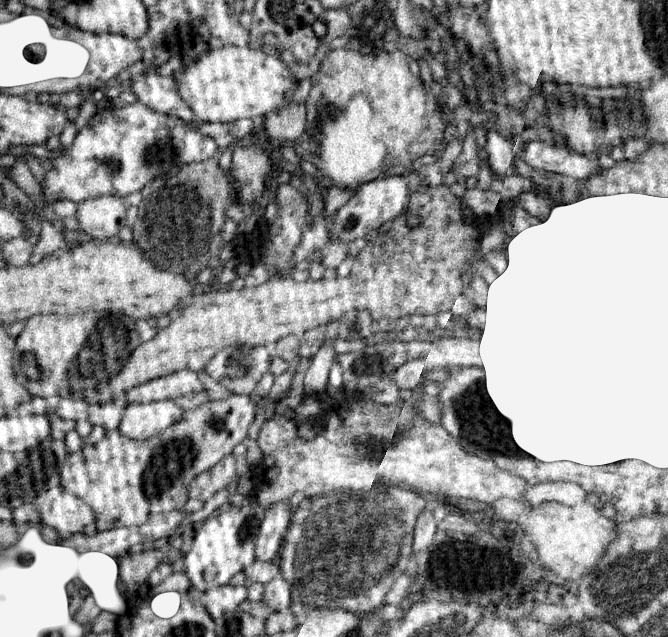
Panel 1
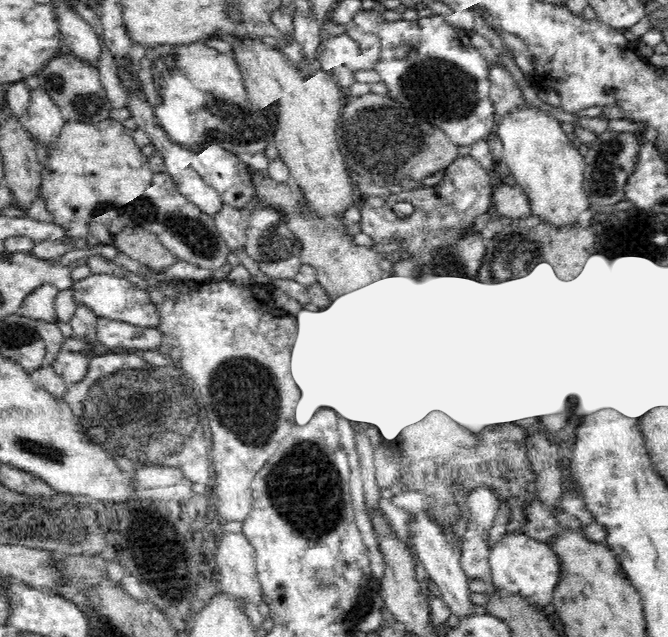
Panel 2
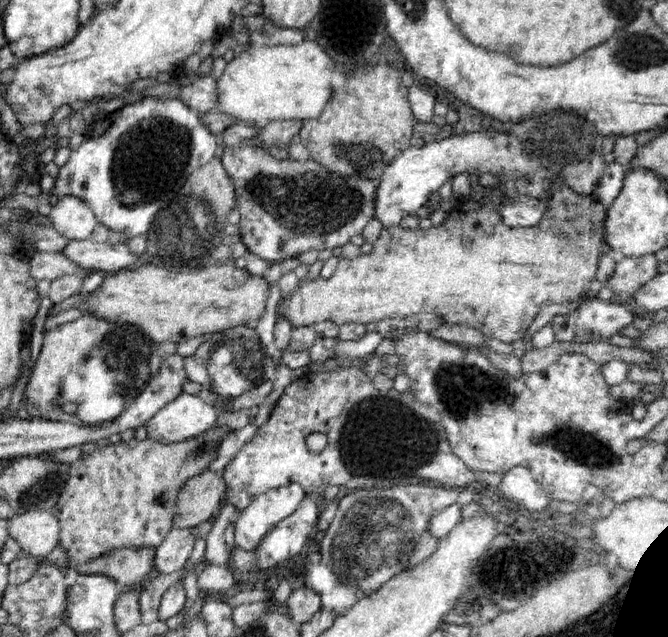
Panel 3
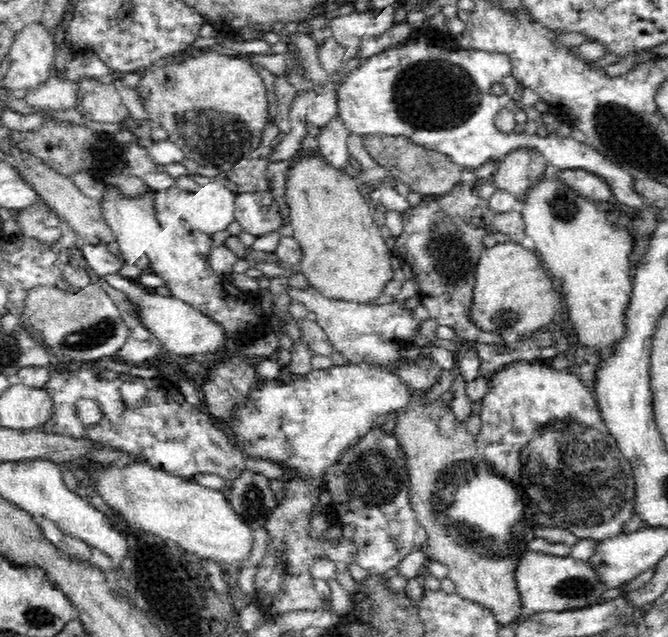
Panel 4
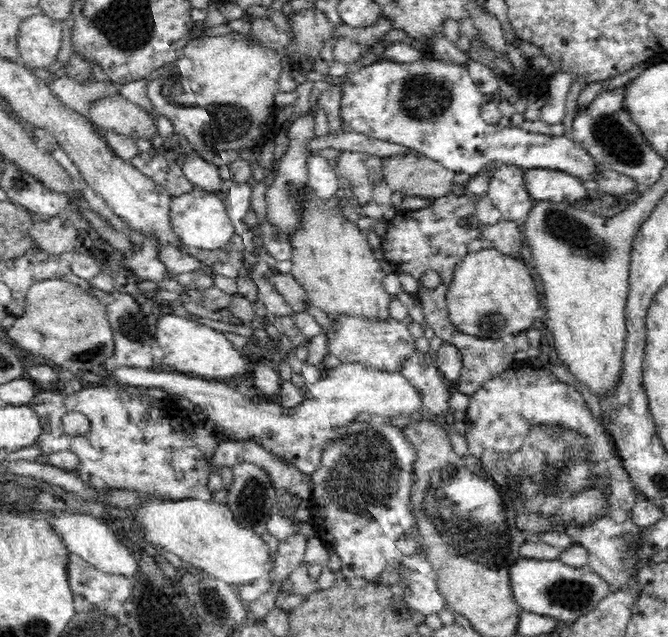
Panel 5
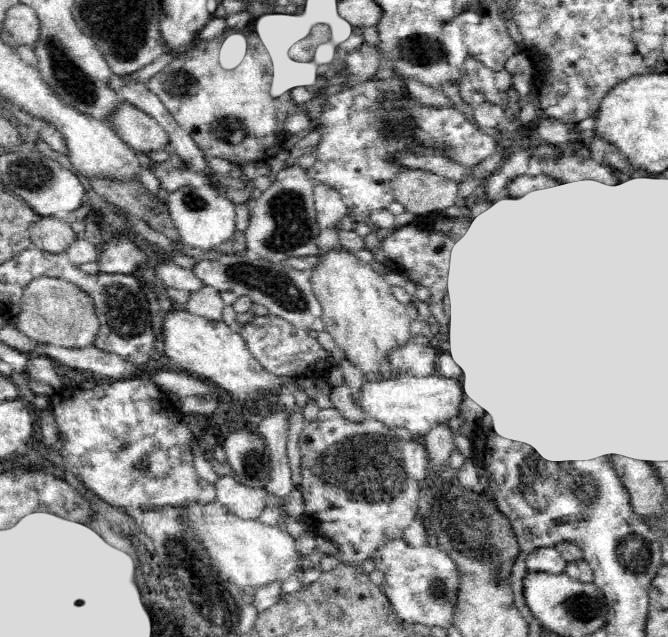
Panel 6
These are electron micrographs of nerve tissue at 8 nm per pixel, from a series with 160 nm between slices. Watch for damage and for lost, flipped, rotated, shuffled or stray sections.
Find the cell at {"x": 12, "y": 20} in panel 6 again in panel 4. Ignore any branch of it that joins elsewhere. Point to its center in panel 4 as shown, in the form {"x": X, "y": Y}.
{"x": 31, "y": 52}

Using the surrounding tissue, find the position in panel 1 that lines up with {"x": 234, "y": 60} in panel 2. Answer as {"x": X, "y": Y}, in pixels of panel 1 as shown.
{"x": 52, "y": 309}

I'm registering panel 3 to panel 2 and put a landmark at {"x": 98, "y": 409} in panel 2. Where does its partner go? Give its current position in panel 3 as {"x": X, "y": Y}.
{"x": 354, "y": 582}

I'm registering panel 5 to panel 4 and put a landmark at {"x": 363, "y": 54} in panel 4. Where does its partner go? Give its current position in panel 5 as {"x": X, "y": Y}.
{"x": 351, "y": 54}

